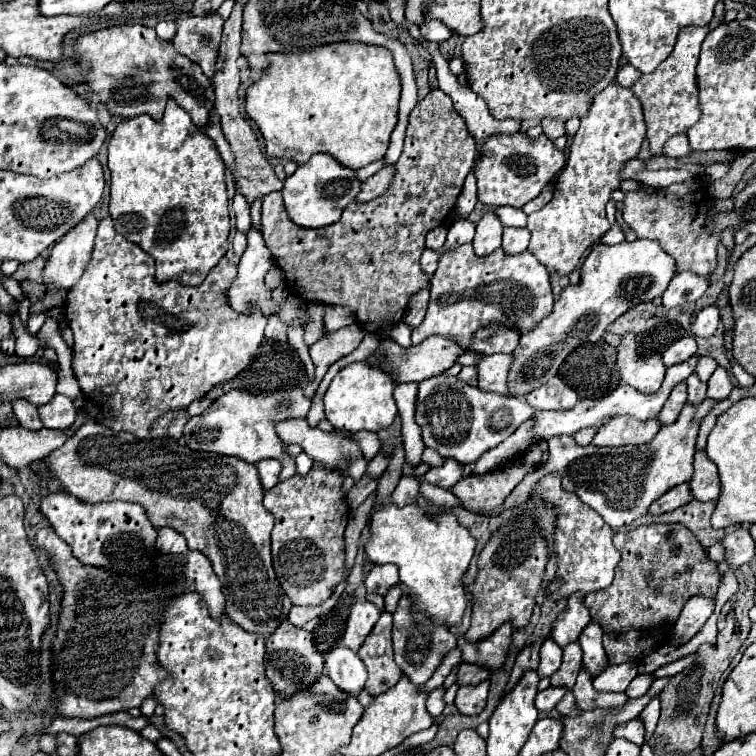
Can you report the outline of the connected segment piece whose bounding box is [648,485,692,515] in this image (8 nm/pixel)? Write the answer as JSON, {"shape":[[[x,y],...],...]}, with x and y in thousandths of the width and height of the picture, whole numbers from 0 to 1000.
{"shape":[[[894,642],[894,644],[886,647],[884,652],[873,655],[873,657],[860,668],[857,676],[860,676],[862,681],[884,679],[884,676],[892,676],[892,673],[907,668],[913,660],[915,660],[915,655],[913,655],[913,644],[910,644],[910,642]]]}

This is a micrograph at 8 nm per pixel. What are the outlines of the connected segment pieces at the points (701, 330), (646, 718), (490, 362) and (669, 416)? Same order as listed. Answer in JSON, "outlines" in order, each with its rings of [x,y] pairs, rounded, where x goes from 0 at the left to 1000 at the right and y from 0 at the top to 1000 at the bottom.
{"outlines":[[[[939,403],[939,406],[931,406],[921,425],[915,427],[915,440],[921,446],[942,446],[947,440],[947,433],[950,433],[950,425],[952,425],[952,414],[947,409],[947,403]]],[[[865,919],[862,925],[860,925],[860,930],[847,940],[847,946],[844,946],[844,951],[852,956],[852,962],[854,962],[854,980],[860,978],[860,972],[862,972],[862,967],[868,964],[868,956],[870,956],[870,946],[873,946],[873,925],[870,925],[873,919]]],[[[632,470],[632,515],[653,517],[653,520],[669,520],[669,496],[675,488],[677,470]]],[[[902,504],[899,509],[894,509],[894,512],[889,515],[889,520],[886,520],[881,536],[878,536],[878,541],[873,544],[873,549],[870,549],[873,562],[886,562],[886,560],[892,560],[894,552],[897,552],[897,546],[899,546],[899,541],[905,538],[905,533],[907,533],[907,507]]]]}

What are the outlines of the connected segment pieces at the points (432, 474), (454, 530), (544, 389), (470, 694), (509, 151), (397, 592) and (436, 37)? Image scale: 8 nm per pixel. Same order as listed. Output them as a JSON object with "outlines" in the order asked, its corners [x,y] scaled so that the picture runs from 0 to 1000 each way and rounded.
{"outlines":[[[[590,607],[585,618],[571,618],[561,626],[558,636],[569,639],[569,642],[579,642],[585,647],[595,647],[611,628],[611,615],[601,607]]],[[[550,665],[537,671],[511,668],[492,681],[484,734],[492,745],[521,745],[529,753],[529,769],[548,787],[553,808],[566,811],[579,824],[606,827],[616,806],[611,761],[627,734],[630,716],[619,700],[608,697],[601,681],[566,684]]],[[[730,499],[725,507],[696,522],[698,536],[706,541],[757,541],[765,528],[765,520],[741,499]]],[[[632,903],[632,906],[611,906],[603,917],[601,933],[606,935],[608,946],[632,946],[640,938],[643,922],[646,922],[648,903]]],[[[690,176],[683,179],[653,179],[643,187],[638,210],[630,218],[632,237],[632,263],[643,271],[675,271],[693,274],[701,263],[706,263],[720,245],[746,221],[749,208],[738,200],[722,179],[712,184],[698,184]]],[[[519,774],[519,776],[511,782],[511,787],[508,787],[508,803],[511,803],[513,811],[519,811],[519,808],[524,806],[524,798],[526,798],[529,787],[532,787],[532,779],[529,779],[526,774]]],[[[571,25],[571,28],[563,28],[558,36],[556,36],[556,44],[558,44],[558,49],[563,52],[563,54],[574,54],[574,57],[585,57],[585,54],[593,54],[595,52],[595,46],[598,46],[598,41],[587,33],[587,30],[582,30],[582,28],[577,28],[577,25]]]]}

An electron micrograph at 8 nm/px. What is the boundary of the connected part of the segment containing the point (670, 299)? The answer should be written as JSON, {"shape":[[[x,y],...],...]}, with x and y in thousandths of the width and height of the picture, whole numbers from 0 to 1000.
{"shape":[[[902,361],[886,372],[884,382],[876,390],[876,403],[878,406],[899,406],[905,401],[921,398],[931,390],[937,377],[939,374],[923,364],[918,366],[915,361]]]}

